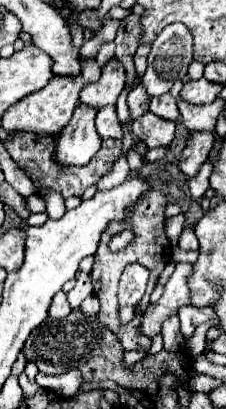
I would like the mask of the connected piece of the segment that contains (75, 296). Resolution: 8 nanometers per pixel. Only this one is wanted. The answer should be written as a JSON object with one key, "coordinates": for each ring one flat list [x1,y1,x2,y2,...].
{"coordinates":[[78,272,76,274,76,286,72,288,72,292,68,294,68,302,72,308,78,308,82,304,82,300,86,296,90,296,94,290,92,290,92,278,86,274,86,272]]}

